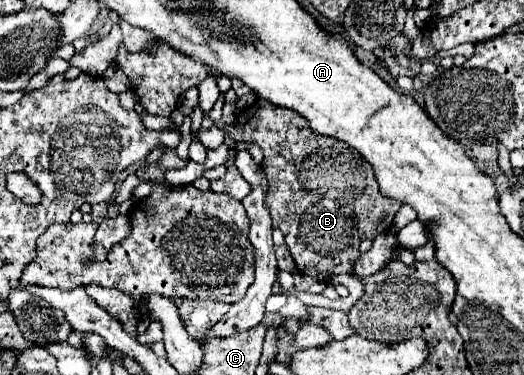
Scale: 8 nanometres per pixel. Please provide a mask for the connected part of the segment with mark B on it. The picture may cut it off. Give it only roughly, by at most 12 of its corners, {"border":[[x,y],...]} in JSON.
{"border":[[258,98],[226,132],[262,148],[296,268],[348,274],[402,204],[338,172],[338,140]]}

